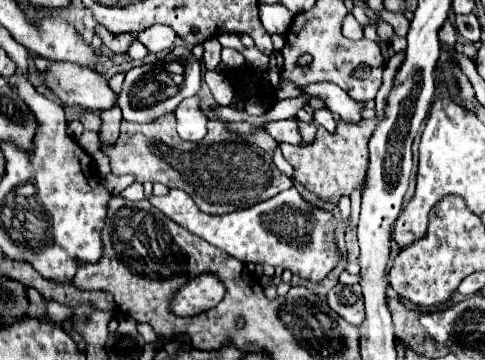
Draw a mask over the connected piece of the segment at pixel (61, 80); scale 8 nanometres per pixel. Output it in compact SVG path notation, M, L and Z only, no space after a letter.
M53 63L47 71L45 85L65 105L75 105L81 109L103 111L111 109L117 101L115 91L109 87L101 71L75 63Z

